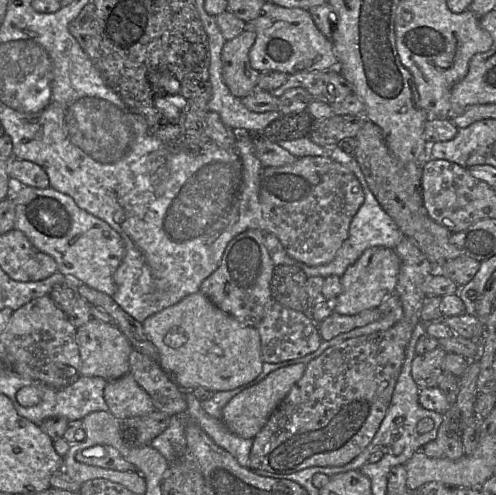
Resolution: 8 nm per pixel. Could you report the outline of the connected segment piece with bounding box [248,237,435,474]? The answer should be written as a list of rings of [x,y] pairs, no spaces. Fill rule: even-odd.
[[[403,237],[394,250],[400,258],[396,293],[403,308],[401,319],[388,330],[350,338],[329,347],[306,365],[303,376],[253,438],[248,463],[252,471],[292,474],[316,466],[343,466],[355,459],[372,441],[389,408],[412,333],[419,323],[423,323],[420,320],[425,298],[422,287],[435,271],[433,264],[409,238]]]

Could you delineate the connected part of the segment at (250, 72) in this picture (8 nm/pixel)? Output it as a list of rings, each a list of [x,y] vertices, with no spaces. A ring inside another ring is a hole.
[[[247,28],[236,37],[226,40],[222,47],[222,77],[229,91],[238,98],[243,98],[251,94],[257,88],[260,72],[253,69],[249,62],[249,51],[256,39],[256,32],[252,28]]]

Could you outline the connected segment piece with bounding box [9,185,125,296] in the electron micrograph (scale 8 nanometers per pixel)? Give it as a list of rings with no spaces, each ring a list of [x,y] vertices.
[[[18,185],[11,190],[9,198],[15,209],[14,228],[25,234],[34,247],[50,255],[57,264],[58,272],[67,278],[75,278],[82,284],[112,296],[116,290],[113,273],[120,265],[125,246],[121,236],[105,221],[81,209],[74,200],[53,187],[36,188]]]

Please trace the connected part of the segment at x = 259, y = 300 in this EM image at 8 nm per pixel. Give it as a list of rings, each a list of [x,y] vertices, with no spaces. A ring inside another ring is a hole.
[[[249,229],[235,236],[227,245],[219,267],[200,285],[204,294],[219,309],[239,322],[257,328],[271,301],[270,283],[275,265],[264,245],[265,233]]]

